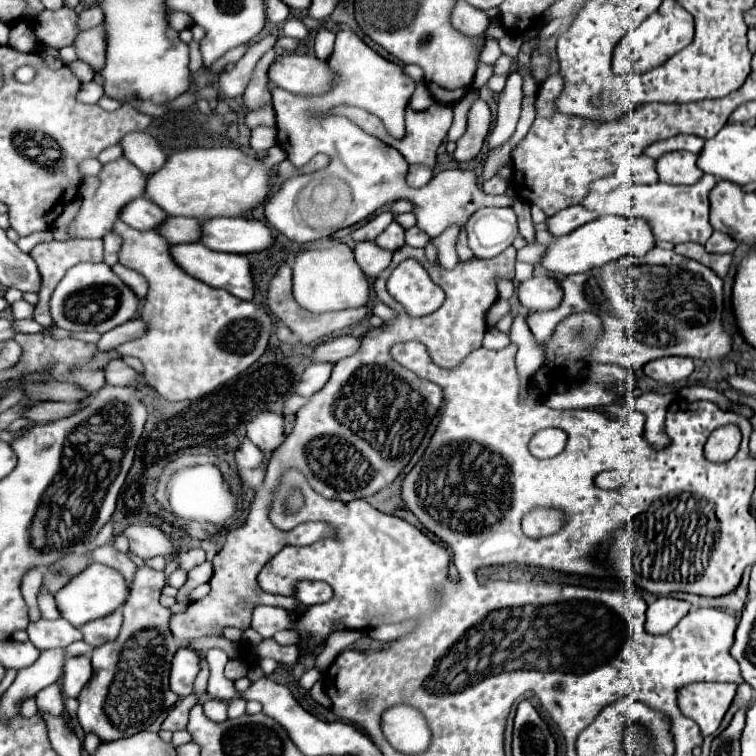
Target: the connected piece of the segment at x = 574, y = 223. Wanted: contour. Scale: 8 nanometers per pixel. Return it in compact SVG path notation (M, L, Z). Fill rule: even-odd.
M572 205L572 207L562 209L556 215L548 217L546 225L548 225L548 231L552 233L552 237L562 237L562 235L568 235L570 231L586 225L592 219L596 219L594 211L588 211L580 205Z

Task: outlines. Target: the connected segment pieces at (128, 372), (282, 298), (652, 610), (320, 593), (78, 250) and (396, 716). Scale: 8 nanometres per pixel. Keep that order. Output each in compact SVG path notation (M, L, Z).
M112 359L112 363L108 363L108 367L104 367L104 377L108 385L132 385L136 389L142 389L146 383L142 381L142 377L128 367L122 359Z
M280 265L280 269L276 271L276 275L272 277L270 285L268 285L268 307L272 311L272 315L276 319L280 319L298 339L300 343L304 345L310 345L312 341L324 337L324 335L330 335L334 331L340 331L344 327L350 327L350 325L356 325L360 323L366 315L368 315L368 307L358 307L358 309L342 309L342 311L332 311L332 313L320 313L320 315L312 315L310 311L304 311L294 295L292 295L292 269L290 265Z
M658 597L646 611L646 629L650 633L668 633L686 613L690 605L672 597Z
M300 581L294 587L294 599L298 599L302 605L316 605L326 603L332 597L332 587L324 581Z
M70 239L70 241L52 241L52 243L44 243L44 245L38 245L30 251L32 259L36 261L38 265L38 271L40 271L40 277L42 277L42 285L40 285L40 291L38 291L38 303L34 307L34 321L40 323L42 327L48 327L52 325L52 317L50 317L50 311L48 311L48 301L50 301L50 295L54 291L54 287L60 283L60 279L64 277L64 273L74 267L76 263L82 263L82 261L102 261L102 241L100 239Z
M396 705L386 711L382 729L390 745L402 753L422 753L430 739L424 717L408 705Z

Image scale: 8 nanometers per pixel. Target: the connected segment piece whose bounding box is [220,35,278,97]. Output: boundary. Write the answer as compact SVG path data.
M268 35L262 41L250 45L246 55L236 63L236 67L232 71L224 71L220 75L220 87L222 87L224 95L228 95L228 97L242 97L244 95L242 91L248 87L248 83L252 79L252 71L254 71L256 63L276 43L276 39L278 37Z

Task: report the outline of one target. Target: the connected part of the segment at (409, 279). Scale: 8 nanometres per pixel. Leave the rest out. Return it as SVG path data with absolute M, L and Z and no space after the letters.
M416 259L402 261L388 279L388 293L412 317L422 317L436 311L444 303L444 291L428 279L428 273Z

